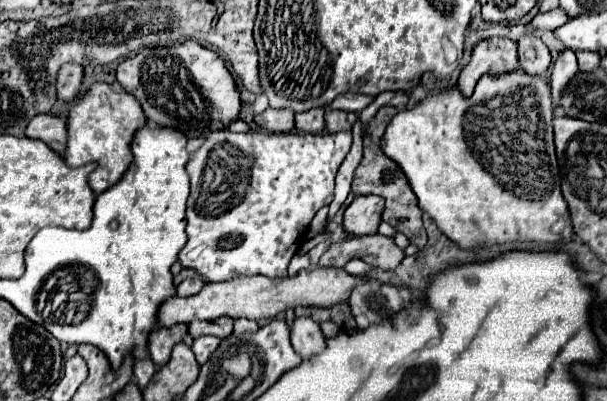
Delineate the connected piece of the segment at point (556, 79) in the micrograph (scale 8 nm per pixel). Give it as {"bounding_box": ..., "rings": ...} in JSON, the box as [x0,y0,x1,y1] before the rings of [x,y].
{"bounding_box":[551,49,579,103],"rings":[[[565,49],[559,53],[559,57],[553,63],[553,75],[551,75],[551,93],[553,93],[553,101],[559,103],[561,95],[565,91],[565,87],[569,85],[569,81],[579,73],[579,65],[575,59],[575,53]]]}

